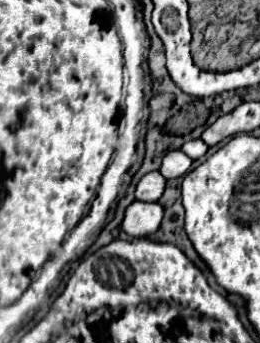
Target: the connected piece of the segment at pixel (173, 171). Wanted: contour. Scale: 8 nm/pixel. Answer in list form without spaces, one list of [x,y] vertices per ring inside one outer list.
[[[173,150],[173,152],[169,152],[169,154],[163,158],[163,164],[161,164],[159,172],[161,172],[167,180],[171,180],[171,178],[179,178],[179,176],[187,174],[187,170],[191,168],[191,164],[193,164],[193,160],[191,160],[187,154],[183,154],[181,150]]]

